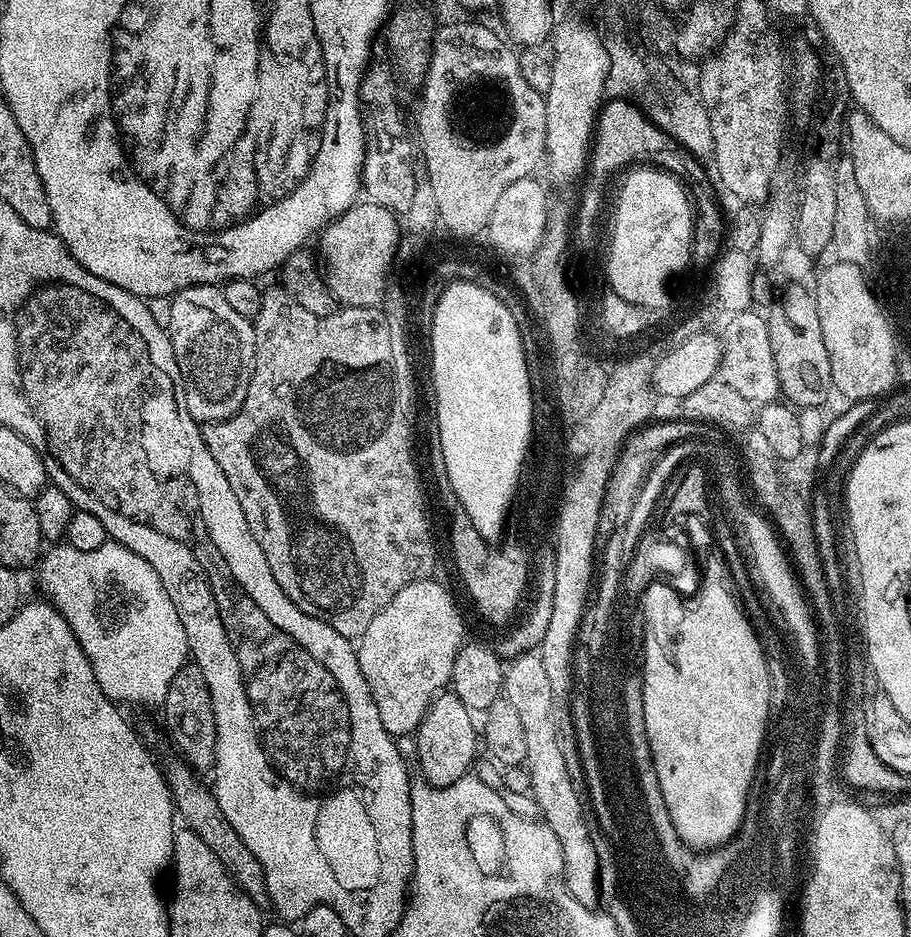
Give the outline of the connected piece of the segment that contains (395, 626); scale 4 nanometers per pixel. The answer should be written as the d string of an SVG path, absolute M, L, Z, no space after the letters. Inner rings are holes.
M416 584L398 592L359 637L359 669L370 687L382 726L393 738L415 733L433 697L451 681L460 622L450 598L434 584Z

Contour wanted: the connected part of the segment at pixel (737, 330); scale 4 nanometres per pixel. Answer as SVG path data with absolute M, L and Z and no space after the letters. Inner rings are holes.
M747 310L735 313L729 320L732 321L722 331L719 379L724 380L726 386L734 386L734 390L738 390L738 394L742 394L742 398L746 398L753 406L773 403L781 395L781 391L780 383L776 380L776 367L772 365L767 319L761 313L759 316L754 310Z

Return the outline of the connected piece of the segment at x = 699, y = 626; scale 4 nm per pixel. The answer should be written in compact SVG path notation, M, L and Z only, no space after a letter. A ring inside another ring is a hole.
M716 572L713 576L705 575L700 588L687 599L659 600L655 590L656 588L652 586L645 589L642 599L644 638L641 702L644 708L645 736L649 740L650 754L660 767L662 797L665 799L666 810L669 811L670 818L673 820L674 829L689 848L695 850L715 849L719 848L721 844L727 844L740 828L740 824L743 822L744 808L747 806L748 790L756 773L756 767L762 760L764 732L767 726L767 708L764 703L766 698L764 664L758 662L758 654L755 649L756 640L750 639L750 619L747 615L744 616L743 610L736 605L735 598L728 593L722 573Z

